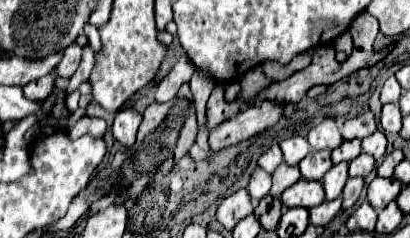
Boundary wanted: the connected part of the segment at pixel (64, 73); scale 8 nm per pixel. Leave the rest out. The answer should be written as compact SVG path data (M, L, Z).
M76 44L68 46L66 52L64 52L64 58L56 66L56 74L62 76L62 78L70 78L74 74L74 70L78 68L78 64L80 64L80 54L82 54L80 46L76 46Z

